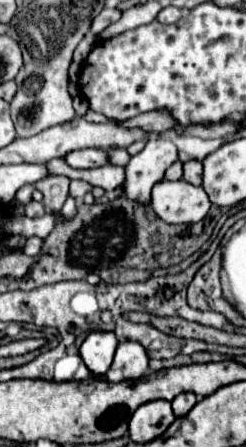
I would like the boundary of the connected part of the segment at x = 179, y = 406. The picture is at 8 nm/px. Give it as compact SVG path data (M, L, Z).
M192 392L178 394L178 396L172 400L172 410L174 410L174 414L180 418L180 416L186 416L196 402L198 402L198 400L196 400L196 396L194 396Z

